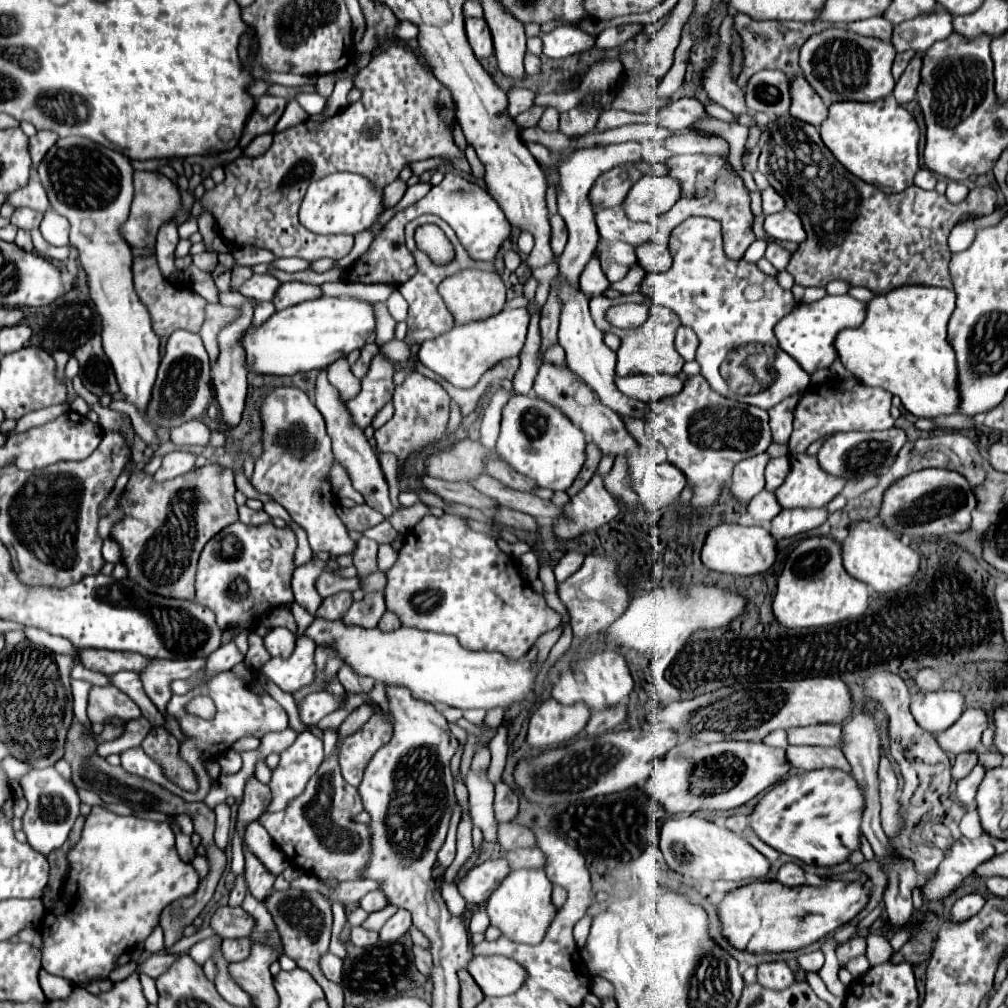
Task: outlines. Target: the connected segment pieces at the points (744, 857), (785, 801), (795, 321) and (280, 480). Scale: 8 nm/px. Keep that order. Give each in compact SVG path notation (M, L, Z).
M697 815L669 819L661 829L659 849L669 869L693 879L741 881L765 879L769 873L767 857L763 857L747 839Z
M813 769L791 775L773 785L751 813L751 829L769 847L807 864L833 867L845 863L861 847L861 819L865 795L851 773L841 769Z
M825 295L823 299L815 303L801 303L797 305L787 317L783 317L775 325L775 335L779 339L779 345L785 353L789 353L807 373L813 373L817 369L831 367L837 359L837 351L833 347L833 341L839 331L843 329L855 329L865 321L867 305L863 301L853 299L851 295Z
M277 387L265 395L259 417L263 423L263 453L255 461L253 487L271 495L289 511L293 521L307 531L313 553L351 553L355 549L355 541L349 537L335 511L335 493L329 479L329 471L333 467L331 437L325 431L325 421L319 409L305 391L297 387Z

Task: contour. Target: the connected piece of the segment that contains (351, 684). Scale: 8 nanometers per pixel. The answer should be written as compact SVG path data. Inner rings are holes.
M343 665L339 669L339 675L337 677L339 677L339 683L343 685L343 689L347 693L369 693L373 689L373 685L375 685L375 681L371 681L369 677L355 675L351 671L351 667L347 667L347 665Z

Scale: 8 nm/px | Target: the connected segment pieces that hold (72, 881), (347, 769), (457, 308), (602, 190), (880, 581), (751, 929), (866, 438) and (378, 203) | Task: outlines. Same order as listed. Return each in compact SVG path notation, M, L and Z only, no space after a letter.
M95 805L85 819L81 839L67 853L69 873L61 897L45 911L39 925L43 937L43 969L51 975L65 977L75 985L83 985L95 977L107 977L117 959L159 925L161 911L179 897L189 897L199 889L199 875L191 863L181 861L175 849L175 835L167 823L147 821L133 815L117 815L105 805Z
M373 715L363 729L359 729L355 735L343 739L341 743L341 773L349 785L359 785L363 779L363 771L371 757L391 739L393 735L393 725L379 717Z
M465 269L461 273L447 277L443 283L439 283L437 291L439 291L441 299L445 301L447 309L451 311L455 325L483 321L491 315L501 313L501 309L505 307L505 285L497 273L483 273L477 269Z
M623 163L623 165L617 165L615 169L609 169L607 173L603 173L601 177L597 177L597 181L589 193L589 201L591 201L593 209L597 211L601 207L621 205L623 197L631 189L631 185L635 185L641 177L643 177L643 173L637 169L635 163Z
M855 523L849 529L849 537L843 541L843 565L851 577L867 583L877 593L893 593L909 585L919 573L919 553L909 545L903 545L899 537L889 529L883 529L883 525Z
M835 879L823 889L815 889L809 885L789 889L785 885L779 885L779 881L753 881L749 885L729 891L717 905L717 915L721 921L721 935L733 947L743 949L747 953L783 953L783 951L805 949L807 945L833 933L839 925L849 923L863 909L865 903L867 903L867 887L863 887L861 883L843 883Z
M891 427L887 431L871 431L871 433L865 433L865 431L837 433L823 443L821 451L817 453L817 459L819 459L821 467L831 475L839 475L845 479L855 479L855 475L857 475L857 479L877 477L879 473L887 471L893 465L897 453L905 445L905 441L907 441L905 431L897 429L897 427Z
M335 173L327 175L309 185L305 199L299 209L301 223L313 233L347 233L355 235L373 225L373 221L383 211L381 189L375 189L365 177L351 175L351 173Z

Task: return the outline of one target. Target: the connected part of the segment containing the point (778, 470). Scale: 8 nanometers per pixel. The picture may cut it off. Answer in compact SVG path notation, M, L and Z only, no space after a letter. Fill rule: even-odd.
M779 457L779 459L769 459L767 467L765 467L765 481L767 481L767 489L769 491L777 491L777 487L785 481L789 473L789 461L787 457Z

